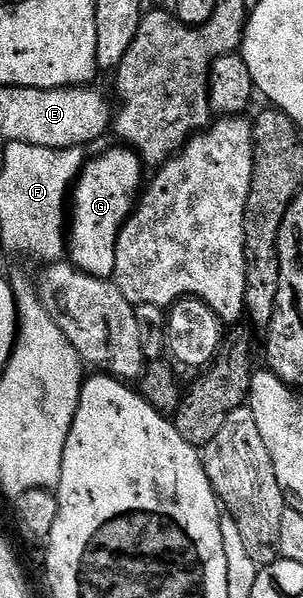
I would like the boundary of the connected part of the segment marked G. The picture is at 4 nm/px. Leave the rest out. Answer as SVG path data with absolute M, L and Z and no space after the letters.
M116 145L96 158L93 156L85 164L74 187L68 223L71 264L93 277L109 280L113 276L119 233L137 206L144 171L144 162L137 150L124 145Z

